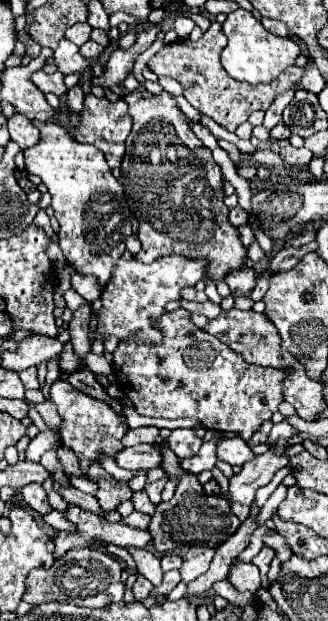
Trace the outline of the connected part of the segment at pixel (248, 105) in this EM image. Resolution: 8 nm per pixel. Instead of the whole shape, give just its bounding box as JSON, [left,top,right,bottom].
[148,20,304,132]

